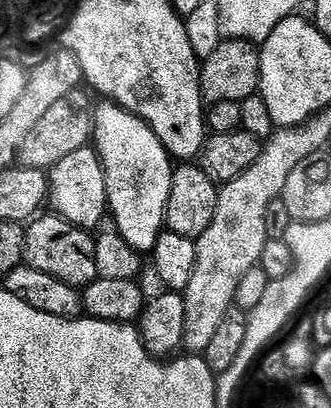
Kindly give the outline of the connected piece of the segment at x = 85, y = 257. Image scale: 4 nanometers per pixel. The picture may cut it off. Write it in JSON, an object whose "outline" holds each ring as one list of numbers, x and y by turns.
{"outline":[[44,213,27,224,24,263,38,269,38,273,50,273,50,277,58,277,58,281,66,281,66,285,83,289,98,278,98,265,94,262,95,244,93,232,84,231,55,213]]}

